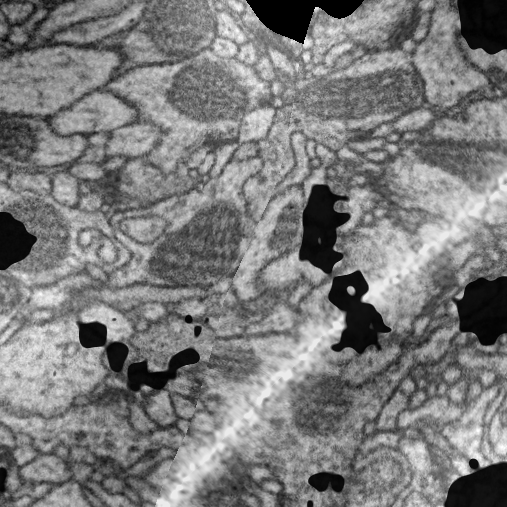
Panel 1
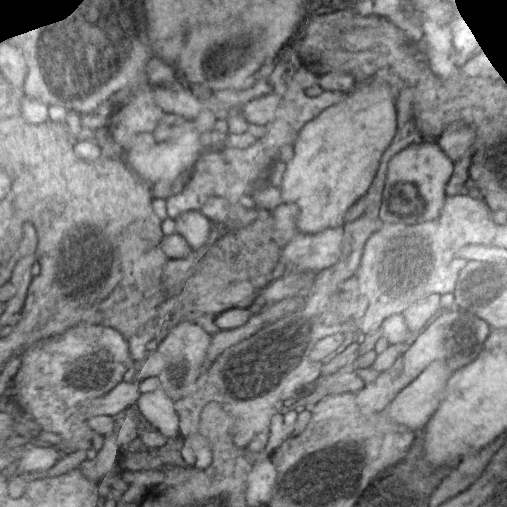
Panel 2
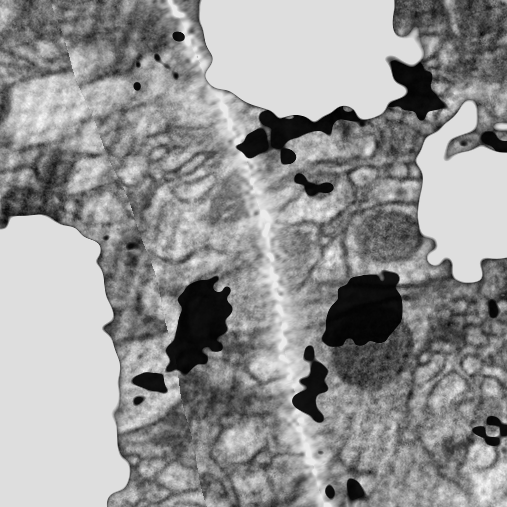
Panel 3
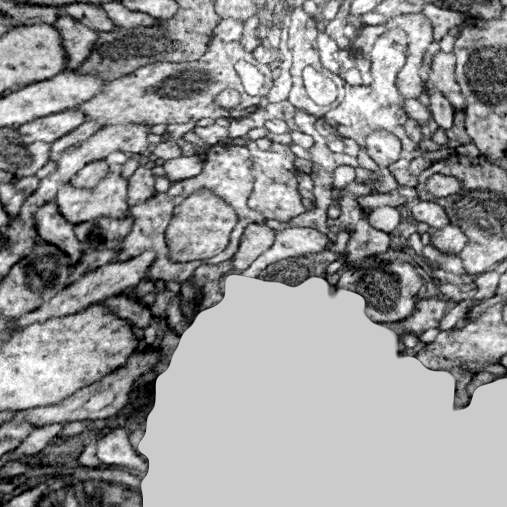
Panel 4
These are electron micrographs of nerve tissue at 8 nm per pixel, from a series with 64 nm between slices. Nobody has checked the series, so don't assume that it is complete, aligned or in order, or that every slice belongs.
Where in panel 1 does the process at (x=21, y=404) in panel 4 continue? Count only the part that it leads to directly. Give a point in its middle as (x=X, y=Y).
(x=41, y=371)

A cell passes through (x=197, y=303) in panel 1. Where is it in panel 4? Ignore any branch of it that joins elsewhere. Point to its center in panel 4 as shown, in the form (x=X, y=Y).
(x=259, y=237)

